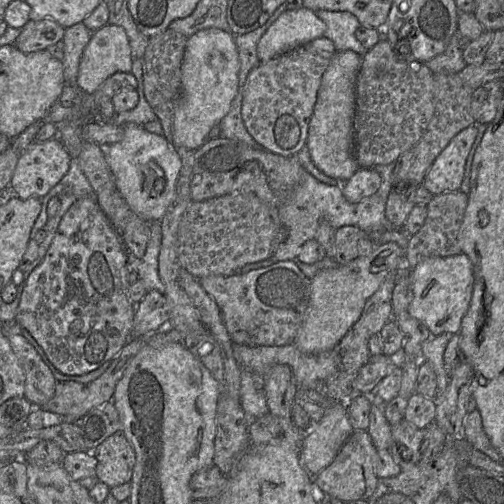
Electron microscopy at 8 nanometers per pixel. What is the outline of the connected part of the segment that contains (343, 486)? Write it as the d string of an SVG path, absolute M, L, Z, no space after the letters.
M353 431L331 464L314 477L314 486L326 498L333 497L346 503L368 500L377 487L375 460L376 448L367 431Z

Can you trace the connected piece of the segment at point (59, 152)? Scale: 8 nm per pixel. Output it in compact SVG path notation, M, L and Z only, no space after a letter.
M56 137L31 143L20 155L10 181L15 196L41 199L66 175L71 156Z

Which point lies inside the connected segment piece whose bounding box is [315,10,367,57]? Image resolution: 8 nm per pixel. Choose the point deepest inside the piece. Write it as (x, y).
(341, 26)

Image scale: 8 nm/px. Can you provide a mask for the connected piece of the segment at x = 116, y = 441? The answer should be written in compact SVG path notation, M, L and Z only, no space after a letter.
M122 431L108 437L92 453L97 459L95 476L99 482L110 489L131 482L136 455Z

